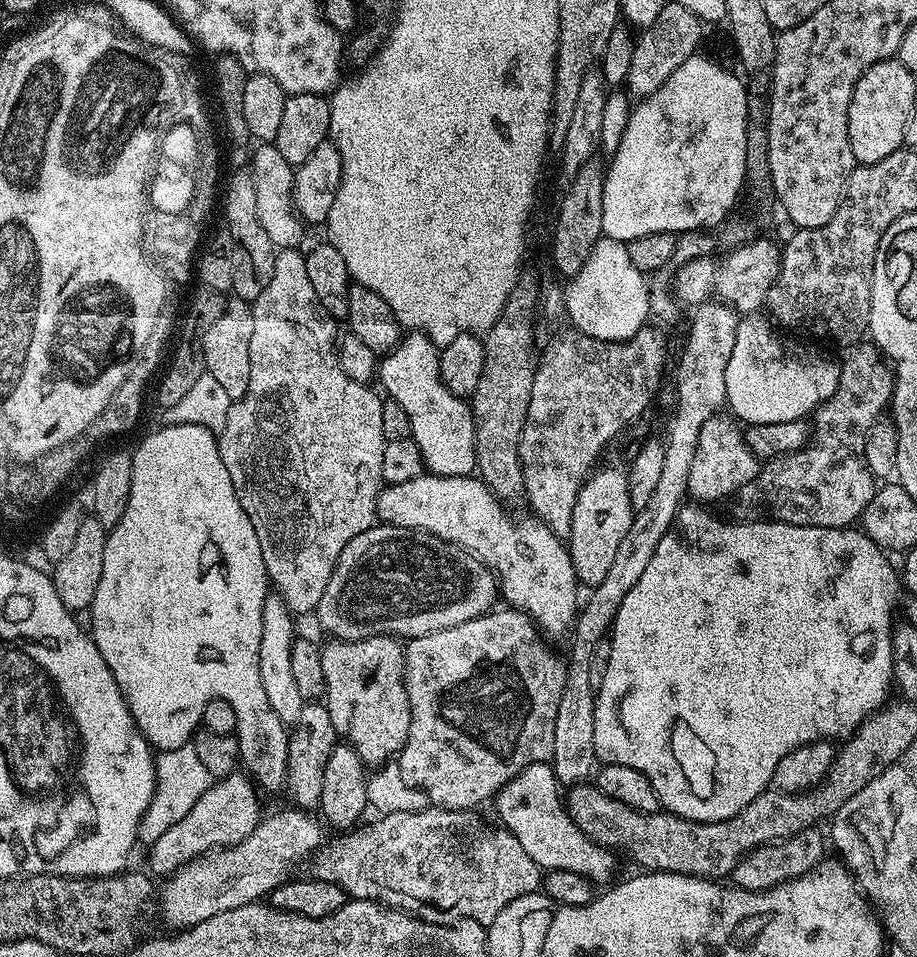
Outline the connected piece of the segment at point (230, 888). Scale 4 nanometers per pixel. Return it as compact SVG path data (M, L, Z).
M304 810L292 812L276 812L273 816L265 815L258 827L242 842L229 848L221 848L206 856L199 856L172 873L158 888L158 916L169 924L169 929L183 930L198 922L206 922L206 918L214 918L214 914L226 914L226 910L238 910L238 906L246 906L263 901L279 884L293 875L292 867L309 859L321 847L320 824L315 815Z

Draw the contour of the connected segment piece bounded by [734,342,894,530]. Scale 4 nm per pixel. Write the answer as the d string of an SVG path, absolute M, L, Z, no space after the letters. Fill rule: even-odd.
M871 343L853 347L847 356L837 389L811 417L807 448L767 461L760 473L740 488L734 497L737 521L777 520L794 526L844 530L863 517L878 487L877 477L866 466L866 438L870 426L881 419L880 411L889 407L894 372Z

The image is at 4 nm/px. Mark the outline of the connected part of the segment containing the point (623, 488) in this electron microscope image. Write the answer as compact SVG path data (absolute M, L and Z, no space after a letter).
M597 467L580 487L578 498L574 502L570 534L566 538L577 581L581 585L588 584L587 586L598 585L602 578L606 578L606 573L614 562L614 553L626 535L626 530L630 530L630 522L634 515L627 471L623 467L599 468Z

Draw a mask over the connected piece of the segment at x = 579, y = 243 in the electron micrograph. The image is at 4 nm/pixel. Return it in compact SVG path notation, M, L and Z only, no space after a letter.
M593 159L582 170L578 170L575 179L567 183L568 190L560 202L560 217L556 220L556 229L552 232L552 264L564 275L571 278L582 270L586 258L590 258L590 250L594 250L600 237L604 235L602 230L602 186L606 171L599 159Z

